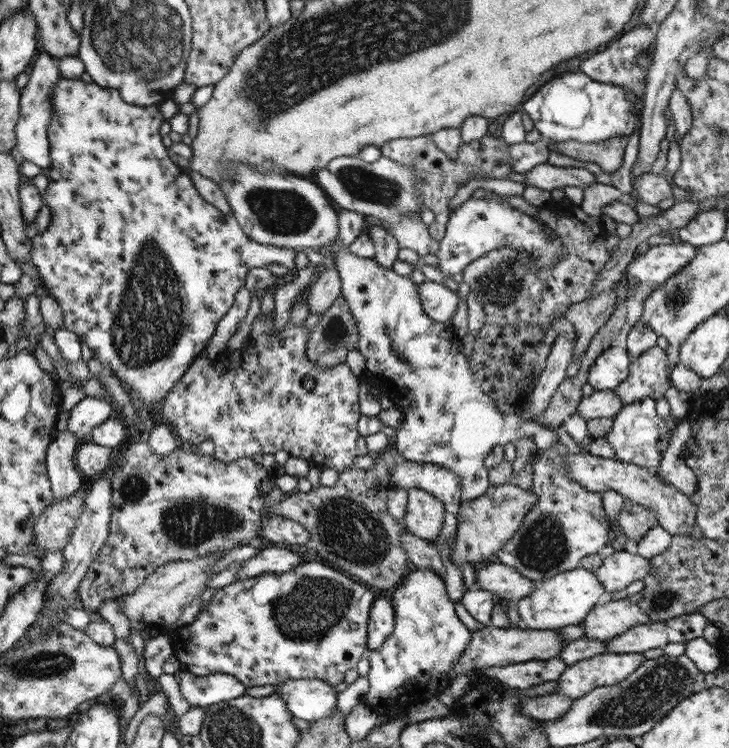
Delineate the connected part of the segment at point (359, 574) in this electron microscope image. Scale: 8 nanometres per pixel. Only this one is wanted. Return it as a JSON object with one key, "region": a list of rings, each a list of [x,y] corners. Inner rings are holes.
{"region":[[[390,451],[382,452],[374,456],[374,468],[370,470],[356,468],[344,470],[339,473],[334,485],[320,485],[312,488],[308,493],[298,491],[287,494],[284,500],[272,506],[271,512],[262,520],[262,524],[276,515],[299,522],[310,532],[309,546],[315,549],[322,562],[332,568],[340,568],[341,571],[348,572],[354,578],[386,591],[398,585],[411,569],[408,554],[400,538],[402,531],[408,530],[402,520],[394,518],[386,509],[386,492],[393,488],[390,482],[390,471],[401,460],[401,457],[396,458]]]}

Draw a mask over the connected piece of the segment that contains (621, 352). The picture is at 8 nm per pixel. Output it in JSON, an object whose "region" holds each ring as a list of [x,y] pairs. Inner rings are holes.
{"region":[[[608,346],[590,366],[587,383],[595,391],[615,390],[629,374],[631,362],[632,358],[625,348]]]}

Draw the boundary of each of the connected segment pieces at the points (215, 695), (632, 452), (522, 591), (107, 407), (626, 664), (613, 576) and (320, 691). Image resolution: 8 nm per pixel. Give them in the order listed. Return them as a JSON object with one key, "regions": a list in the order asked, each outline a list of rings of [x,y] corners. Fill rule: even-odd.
{"regions":[[[[179,670],[179,688],[190,707],[203,707],[233,700],[248,689],[238,678],[224,673],[196,676],[188,670]]],[[[648,397],[638,402],[626,404],[613,419],[612,429],[606,434],[605,438],[616,451],[614,459],[649,470],[650,468],[659,468],[670,438],[666,421],[656,410],[656,399]]],[[[498,560],[491,561],[475,572],[474,586],[478,590],[491,592],[500,602],[520,600],[536,589],[536,582],[522,576],[516,568],[506,566]]],[[[86,396],[70,410],[67,428],[78,437],[80,444],[88,441],[94,427],[114,417],[110,403],[104,399]]],[[[600,653],[586,660],[579,660],[566,667],[557,678],[556,694],[564,694],[572,701],[580,699],[599,686],[613,685],[629,677],[646,662],[643,653]]],[[[626,550],[614,551],[603,559],[602,565],[595,572],[598,582],[609,594],[624,590],[632,582],[643,580],[652,567],[651,560],[632,554]]],[[[288,679],[278,685],[275,693],[287,705],[292,717],[315,722],[331,716],[337,704],[334,685],[318,679]]]]}

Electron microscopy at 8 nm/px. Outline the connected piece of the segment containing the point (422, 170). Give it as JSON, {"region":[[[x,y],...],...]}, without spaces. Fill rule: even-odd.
{"region":[[[484,134],[480,140],[474,140],[474,142],[468,142],[468,144],[462,140],[454,161],[438,148],[427,135],[394,139],[384,143],[379,149],[385,157],[402,163],[402,165],[412,165],[412,172],[420,175],[420,182],[416,184],[416,189],[420,191],[425,210],[430,210],[435,215],[436,220],[433,224],[430,224],[429,232],[432,239],[439,242],[444,238],[449,220],[448,202],[460,186],[463,186],[472,178],[501,179],[512,172],[508,147],[510,147],[510,144],[502,136]]]}

